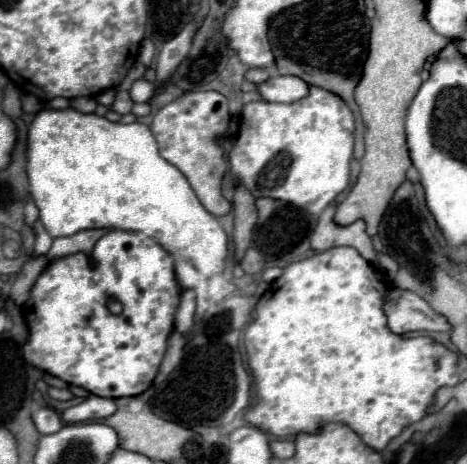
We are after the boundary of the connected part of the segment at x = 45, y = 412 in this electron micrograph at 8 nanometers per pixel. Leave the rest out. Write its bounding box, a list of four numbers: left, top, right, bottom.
[33,407,63,435]

